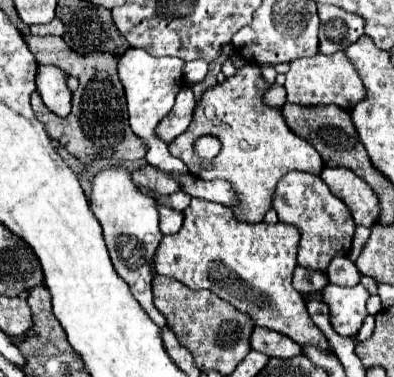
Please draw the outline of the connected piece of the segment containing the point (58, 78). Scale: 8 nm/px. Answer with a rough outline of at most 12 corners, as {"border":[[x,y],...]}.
{"border":[[39,65],[37,91],[59,117],[71,111],[67,75]]}

